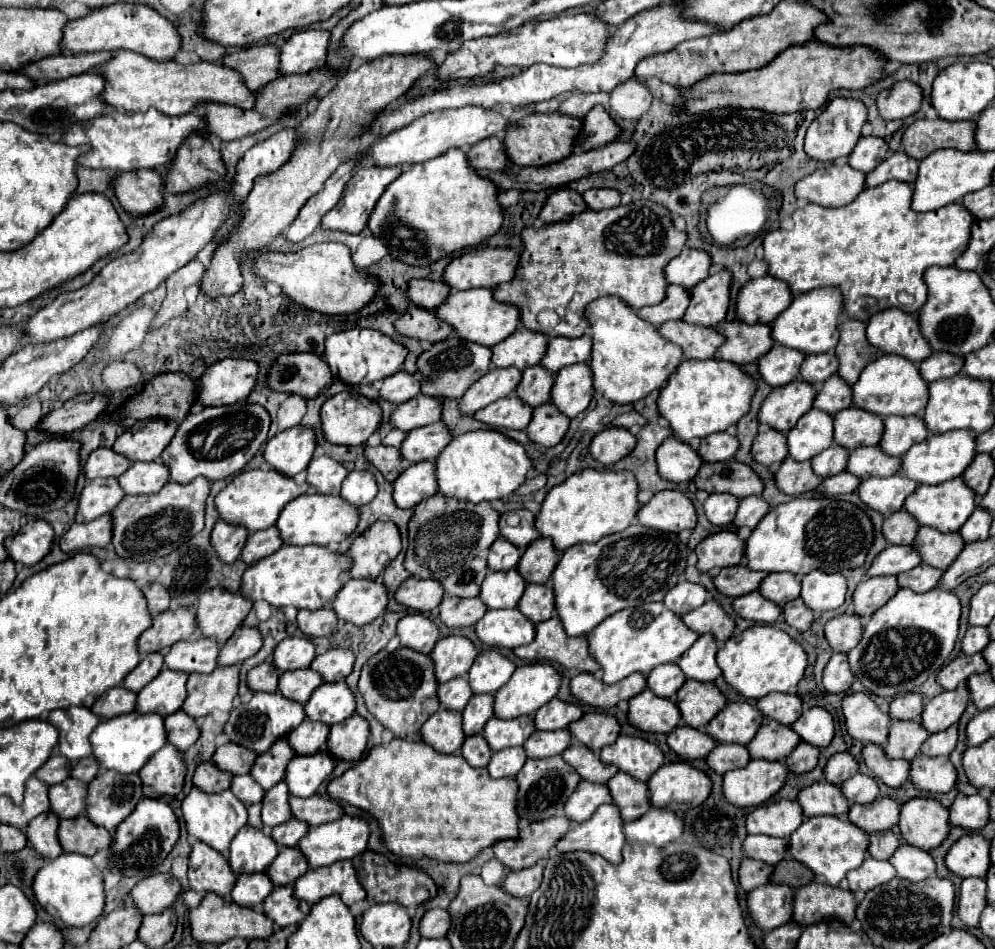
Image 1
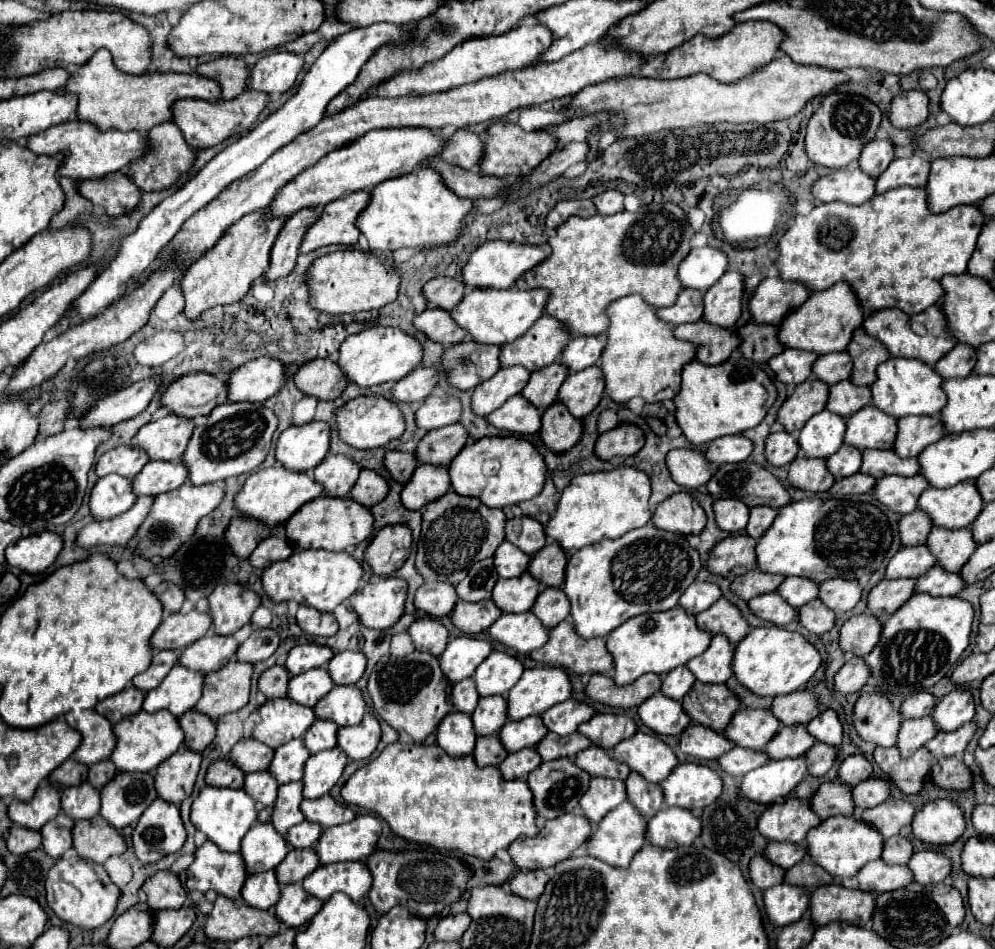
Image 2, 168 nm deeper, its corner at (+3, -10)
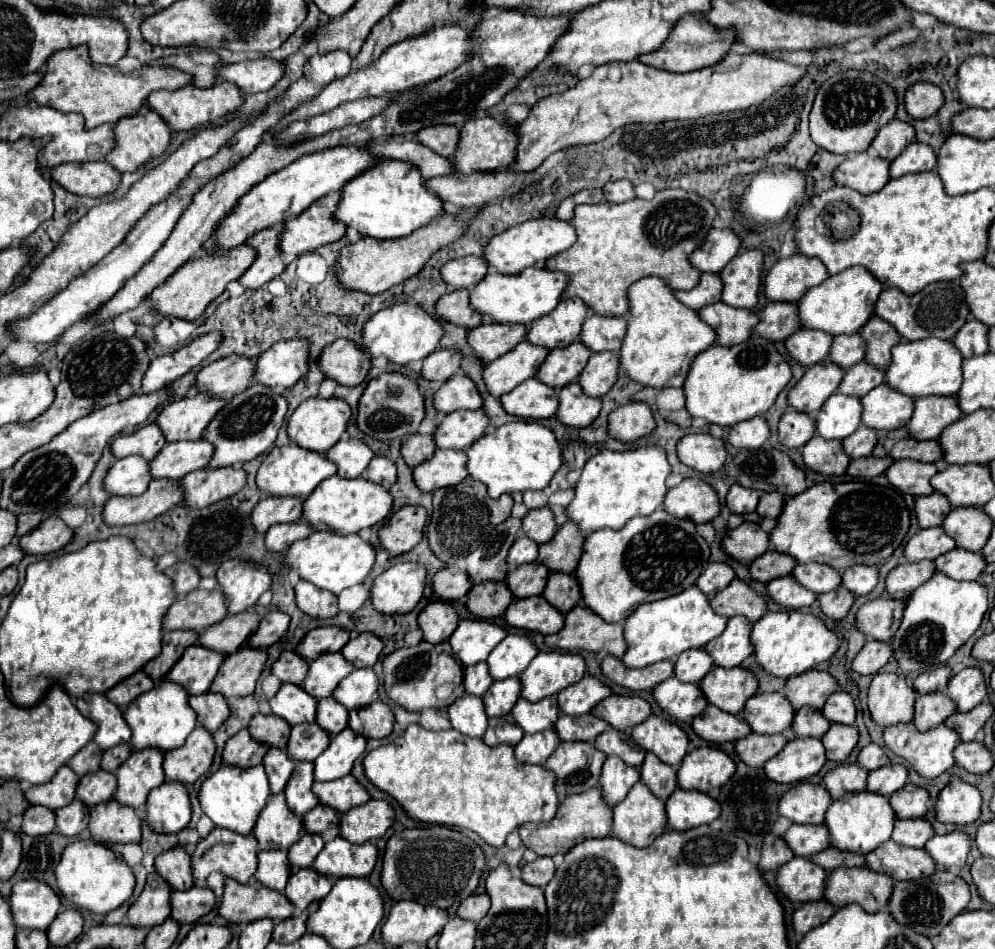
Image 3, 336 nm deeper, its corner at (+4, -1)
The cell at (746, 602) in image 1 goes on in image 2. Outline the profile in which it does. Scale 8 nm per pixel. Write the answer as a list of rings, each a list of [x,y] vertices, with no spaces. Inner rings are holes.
[[[777,591],[773,593],[767,593],[767,595],[759,595],[759,597],[753,597],[749,601],[749,607],[751,611],[765,619],[765,621],[771,621],[775,623],[777,627],[785,627],[787,623],[791,623],[793,619],[797,619],[797,609],[791,607]]]

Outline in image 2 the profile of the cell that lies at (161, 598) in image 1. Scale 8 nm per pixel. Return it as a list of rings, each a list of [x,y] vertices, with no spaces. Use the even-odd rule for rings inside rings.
[[[163,581],[159,583],[153,593],[157,595],[157,599],[163,603],[163,609],[167,613],[177,613],[185,601],[185,593],[175,585],[175,583],[169,583],[169,581]]]

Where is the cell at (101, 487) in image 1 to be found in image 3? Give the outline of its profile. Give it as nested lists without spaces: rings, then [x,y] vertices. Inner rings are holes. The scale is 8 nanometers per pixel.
[[[126,456],[116,460],[104,478],[104,490],[110,496],[140,496],[152,480],[148,462],[140,456]]]

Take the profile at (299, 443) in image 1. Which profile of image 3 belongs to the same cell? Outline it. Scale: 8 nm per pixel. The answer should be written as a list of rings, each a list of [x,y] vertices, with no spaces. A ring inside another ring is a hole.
[[[308,398],[288,418],[288,438],[290,438],[290,442],[294,442],[294,444],[298,444],[306,450],[324,454],[326,450],[330,450],[340,440],[342,432],[346,430],[350,414],[352,414],[350,406],[344,400],[338,400],[338,398],[328,398],[328,400]]]

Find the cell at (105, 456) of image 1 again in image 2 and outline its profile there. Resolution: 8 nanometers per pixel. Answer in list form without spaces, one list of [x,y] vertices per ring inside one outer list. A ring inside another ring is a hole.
[[[119,445],[99,457],[95,471],[99,477],[117,473],[133,479],[147,463],[149,463],[149,455],[143,449],[131,445]]]

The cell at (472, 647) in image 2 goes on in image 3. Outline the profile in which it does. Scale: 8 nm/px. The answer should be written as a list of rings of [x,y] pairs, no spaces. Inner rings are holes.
[[[460,620],[458,628],[450,636],[454,658],[462,666],[478,664],[488,658],[492,648],[506,638],[506,630],[486,620]]]

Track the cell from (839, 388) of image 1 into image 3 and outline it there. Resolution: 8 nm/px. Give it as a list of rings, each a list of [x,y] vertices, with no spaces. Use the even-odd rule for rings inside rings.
[[[858,362],[852,368],[844,372],[844,378],[838,386],[838,392],[844,396],[856,396],[862,398],[866,396],[872,388],[880,386],[884,382],[884,370],[872,368],[866,362]]]

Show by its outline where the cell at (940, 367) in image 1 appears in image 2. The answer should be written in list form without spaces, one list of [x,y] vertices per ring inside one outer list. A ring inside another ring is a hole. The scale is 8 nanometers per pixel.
[[[957,343],[951,353],[947,353],[945,357],[941,357],[941,361],[937,361],[935,371],[943,377],[965,377],[969,373],[973,373],[973,351],[975,351],[975,363],[977,363],[977,349],[973,349],[971,345],[965,343]]]

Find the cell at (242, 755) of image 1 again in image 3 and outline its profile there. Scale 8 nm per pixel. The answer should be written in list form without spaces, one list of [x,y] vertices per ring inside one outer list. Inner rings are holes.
[[[256,714],[250,720],[248,732],[254,740],[268,744],[268,748],[286,748],[288,736],[290,736],[290,726],[284,724],[282,718],[274,714]]]

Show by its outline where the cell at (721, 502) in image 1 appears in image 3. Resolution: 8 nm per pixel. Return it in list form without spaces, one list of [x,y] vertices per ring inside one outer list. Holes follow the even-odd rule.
[[[732,484],[732,488],[726,494],[726,504],[734,514],[748,514],[756,510],[756,504],[760,500],[760,492],[752,488],[740,488],[738,484]]]

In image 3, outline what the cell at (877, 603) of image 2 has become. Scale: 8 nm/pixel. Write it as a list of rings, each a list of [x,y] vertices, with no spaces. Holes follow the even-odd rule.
[[[916,562],[916,564],[900,564],[886,576],[886,596],[896,600],[906,600],[912,590],[924,584],[934,574],[934,562]]]

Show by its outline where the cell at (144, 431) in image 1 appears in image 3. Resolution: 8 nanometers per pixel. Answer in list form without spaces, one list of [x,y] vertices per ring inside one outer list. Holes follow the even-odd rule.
[[[200,392],[196,396],[176,400],[164,406],[164,410],[156,416],[154,424],[162,428],[166,442],[200,440],[208,422],[224,404],[224,400],[216,400]]]

